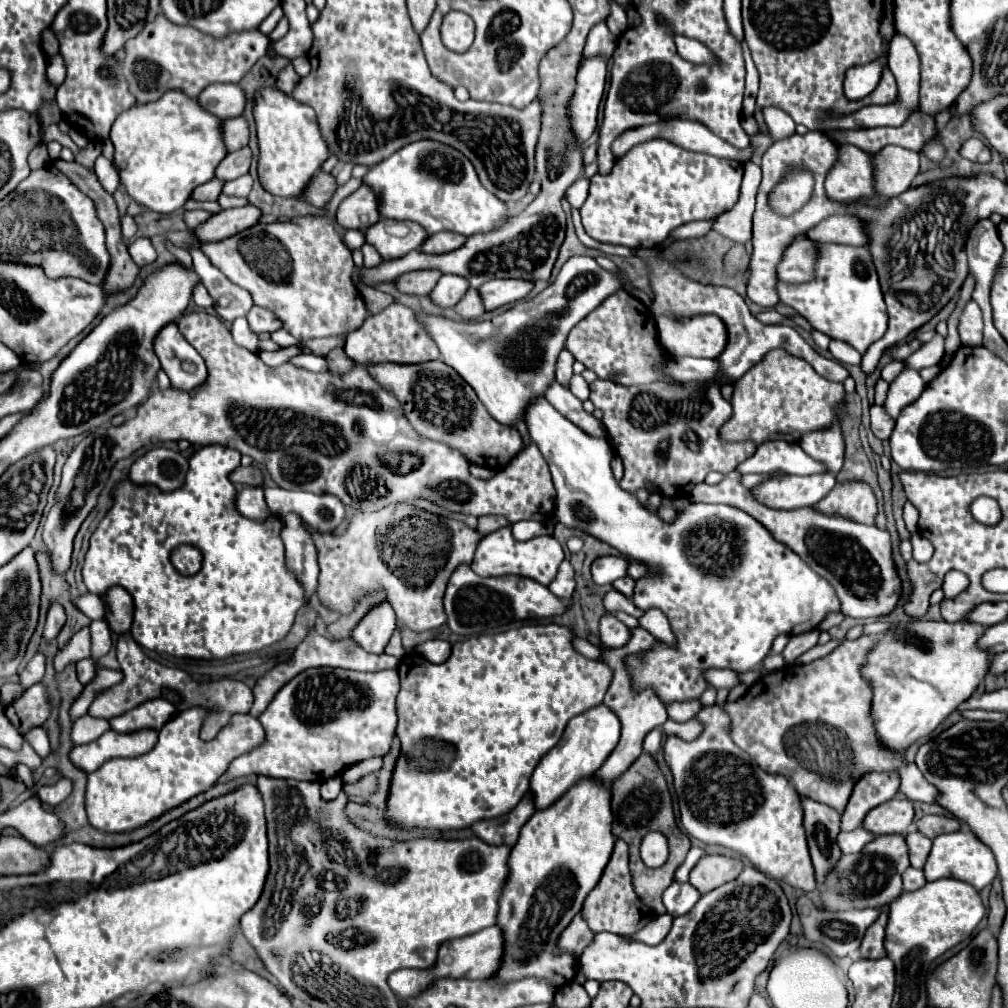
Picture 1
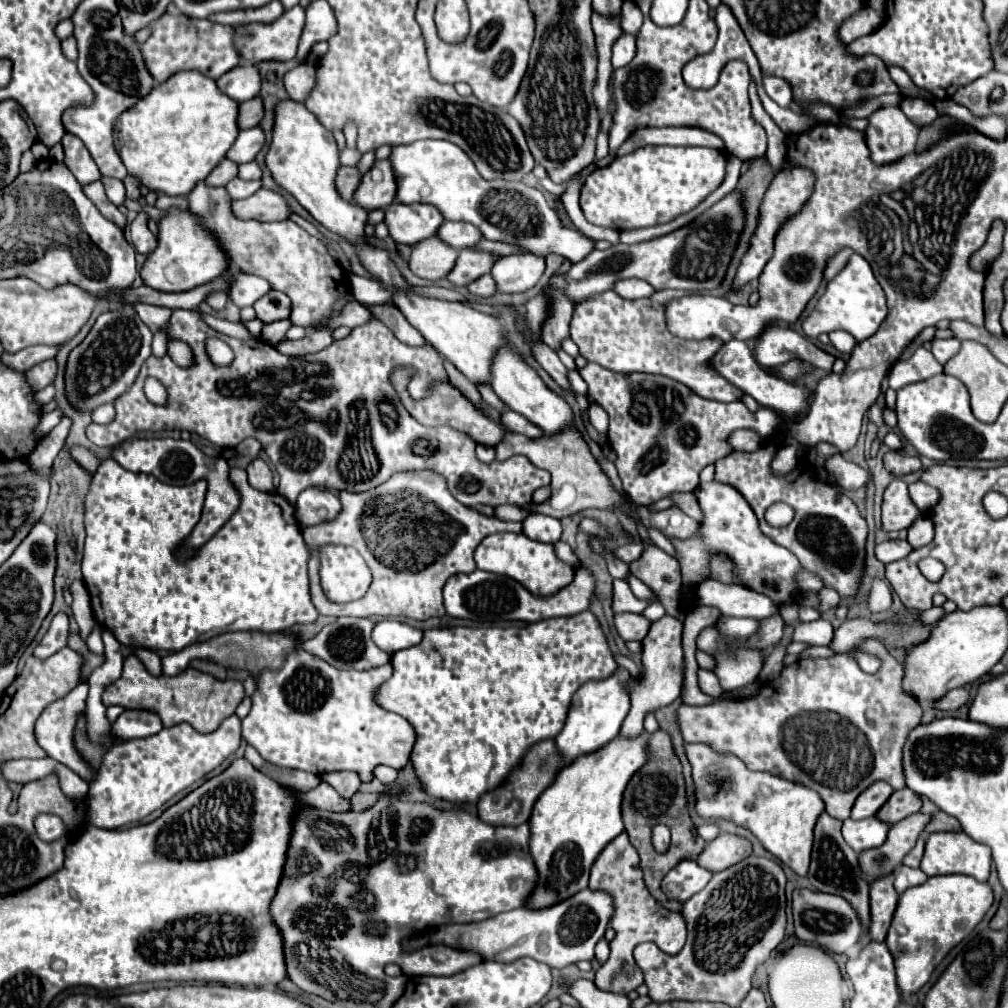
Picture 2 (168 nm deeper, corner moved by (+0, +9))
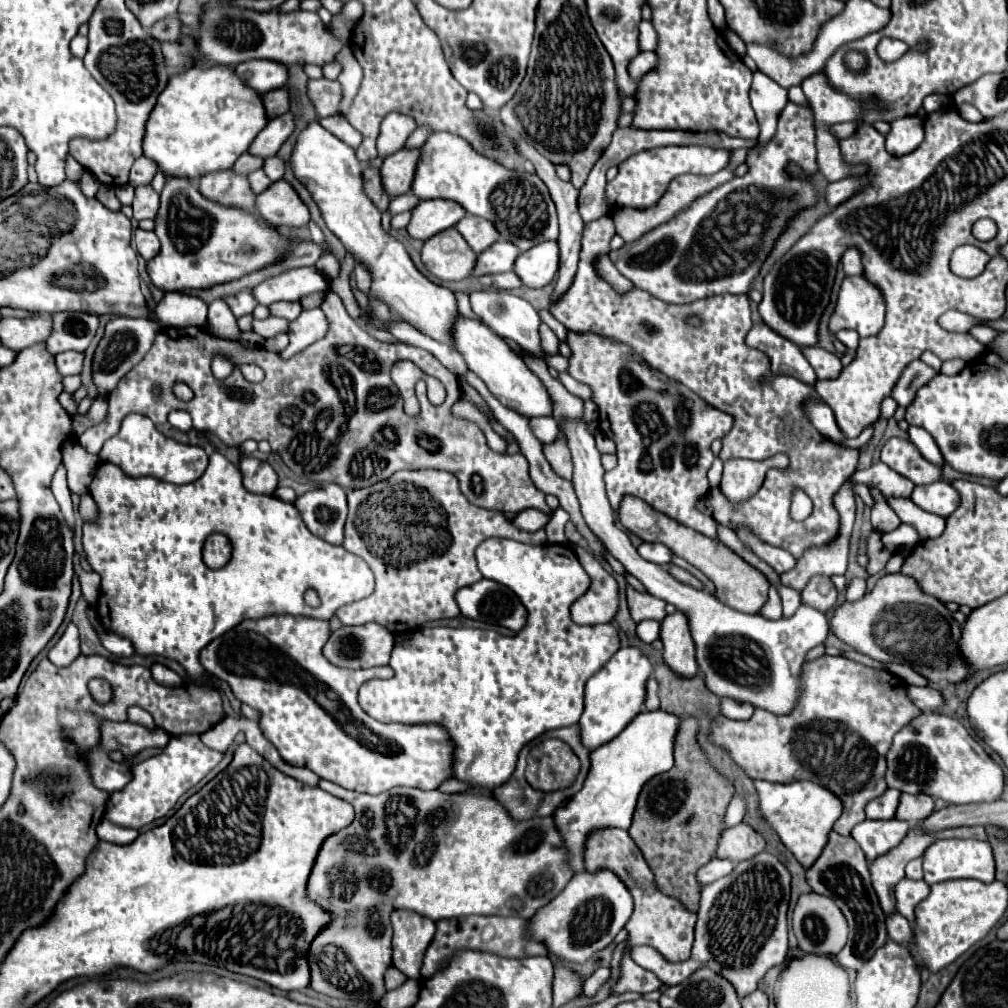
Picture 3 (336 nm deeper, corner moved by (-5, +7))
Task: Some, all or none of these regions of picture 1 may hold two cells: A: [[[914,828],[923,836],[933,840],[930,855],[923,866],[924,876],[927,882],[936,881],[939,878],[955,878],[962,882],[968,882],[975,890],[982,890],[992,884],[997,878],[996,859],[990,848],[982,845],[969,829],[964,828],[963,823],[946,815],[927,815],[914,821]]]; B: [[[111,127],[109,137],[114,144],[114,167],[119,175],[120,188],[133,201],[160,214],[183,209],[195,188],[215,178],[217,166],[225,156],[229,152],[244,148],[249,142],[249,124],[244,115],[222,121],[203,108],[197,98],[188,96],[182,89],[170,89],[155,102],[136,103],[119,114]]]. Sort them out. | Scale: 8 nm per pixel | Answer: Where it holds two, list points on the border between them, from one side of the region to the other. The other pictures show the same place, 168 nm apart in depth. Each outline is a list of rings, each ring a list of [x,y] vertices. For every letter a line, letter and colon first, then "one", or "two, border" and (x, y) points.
A: two, border (963, 828), (939, 834), (933, 841)
B: two, border (223, 121), (221, 125), (222, 139), (228, 152)

